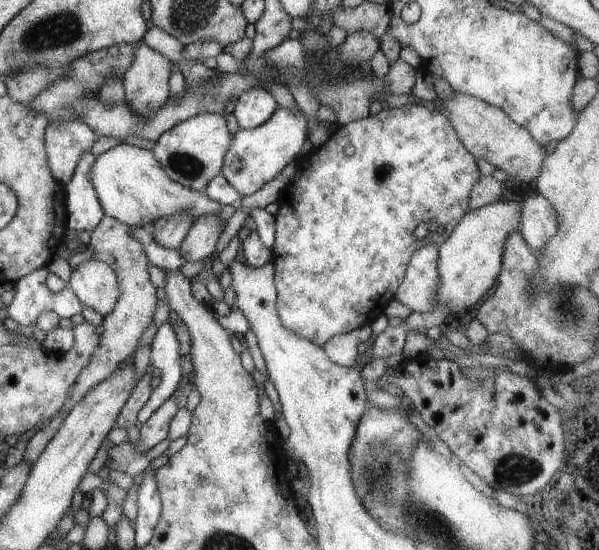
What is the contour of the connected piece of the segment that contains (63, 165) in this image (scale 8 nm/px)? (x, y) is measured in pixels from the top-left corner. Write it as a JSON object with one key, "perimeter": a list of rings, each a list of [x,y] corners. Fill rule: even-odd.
{"perimeter":[[[53,121],[45,128],[45,149],[50,170],[58,183],[64,186],[72,178],[77,164],[85,153],[90,153],[92,145],[99,139],[99,136],[82,121],[63,121],[54,123]]]}

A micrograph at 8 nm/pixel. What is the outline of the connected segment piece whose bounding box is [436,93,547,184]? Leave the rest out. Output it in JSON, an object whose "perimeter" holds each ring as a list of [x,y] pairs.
{"perimeter":[[[454,93],[452,100],[437,100],[436,103],[453,124],[464,146],[476,158],[490,162],[492,166],[507,172],[507,176],[526,184],[533,184],[540,176],[544,159],[547,157],[545,146],[534,140],[531,132],[516,124],[503,110],[464,93]]]}

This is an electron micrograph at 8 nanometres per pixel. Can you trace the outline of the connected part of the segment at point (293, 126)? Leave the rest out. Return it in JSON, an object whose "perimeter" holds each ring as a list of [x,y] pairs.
{"perimeter":[[[278,107],[276,112],[261,125],[253,129],[240,129],[234,136],[224,155],[224,178],[244,197],[260,190],[268,181],[276,178],[288,164],[300,156],[300,149],[307,139],[307,120],[300,110],[293,114]]]}

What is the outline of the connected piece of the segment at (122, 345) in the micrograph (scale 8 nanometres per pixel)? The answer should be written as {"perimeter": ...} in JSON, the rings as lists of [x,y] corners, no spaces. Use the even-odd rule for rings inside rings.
{"perimeter":[[[104,215],[96,228],[91,231],[89,244],[86,246],[93,250],[91,258],[95,261],[105,262],[116,273],[121,296],[118,298],[114,310],[103,317],[104,331],[99,334],[98,346],[76,382],[69,388],[61,411],[27,442],[27,449],[24,450],[23,458],[32,466],[44,452],[48,442],[54,438],[72,407],[78,401],[81,401],[87,395],[87,392],[91,391],[92,387],[106,380],[123,360],[126,360],[135,352],[143,331],[146,330],[149,323],[153,322],[152,316],[154,316],[157,302],[156,287],[150,281],[149,258],[144,245],[132,234],[131,230],[130,226],[120,222],[117,218]]]}

